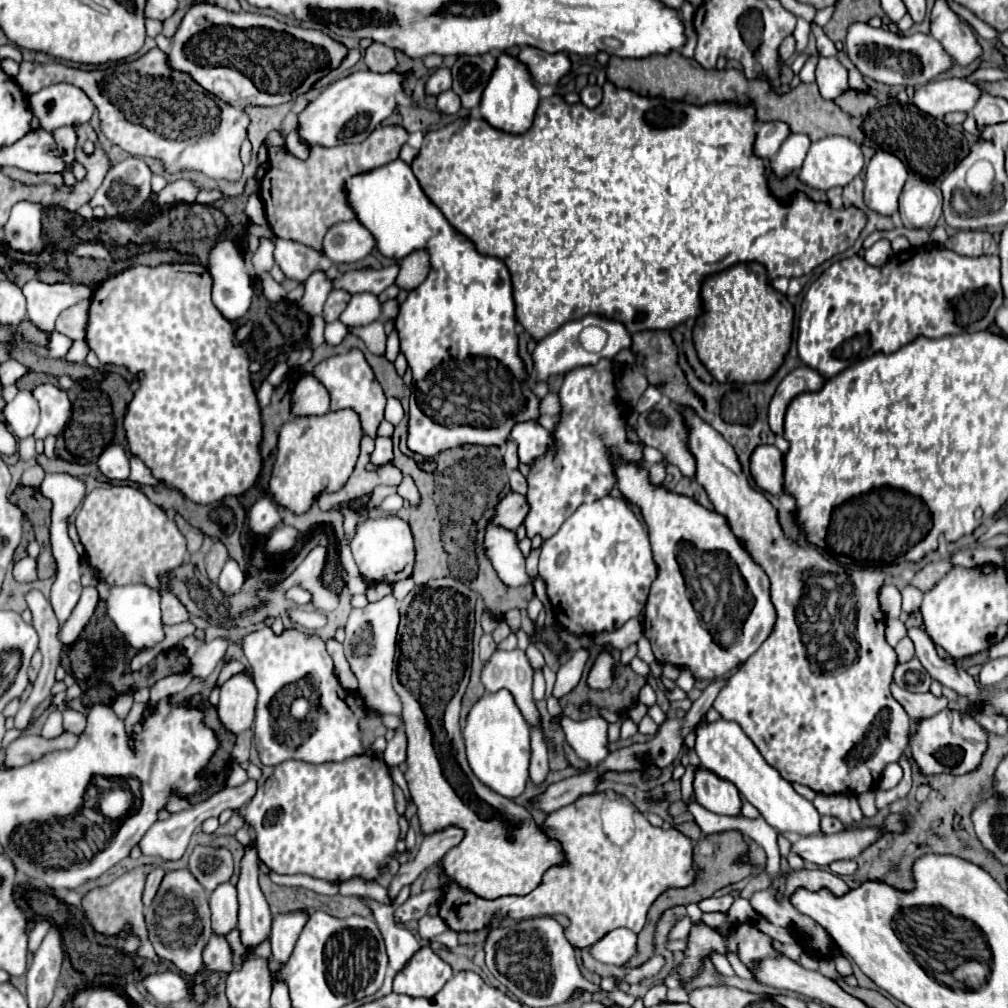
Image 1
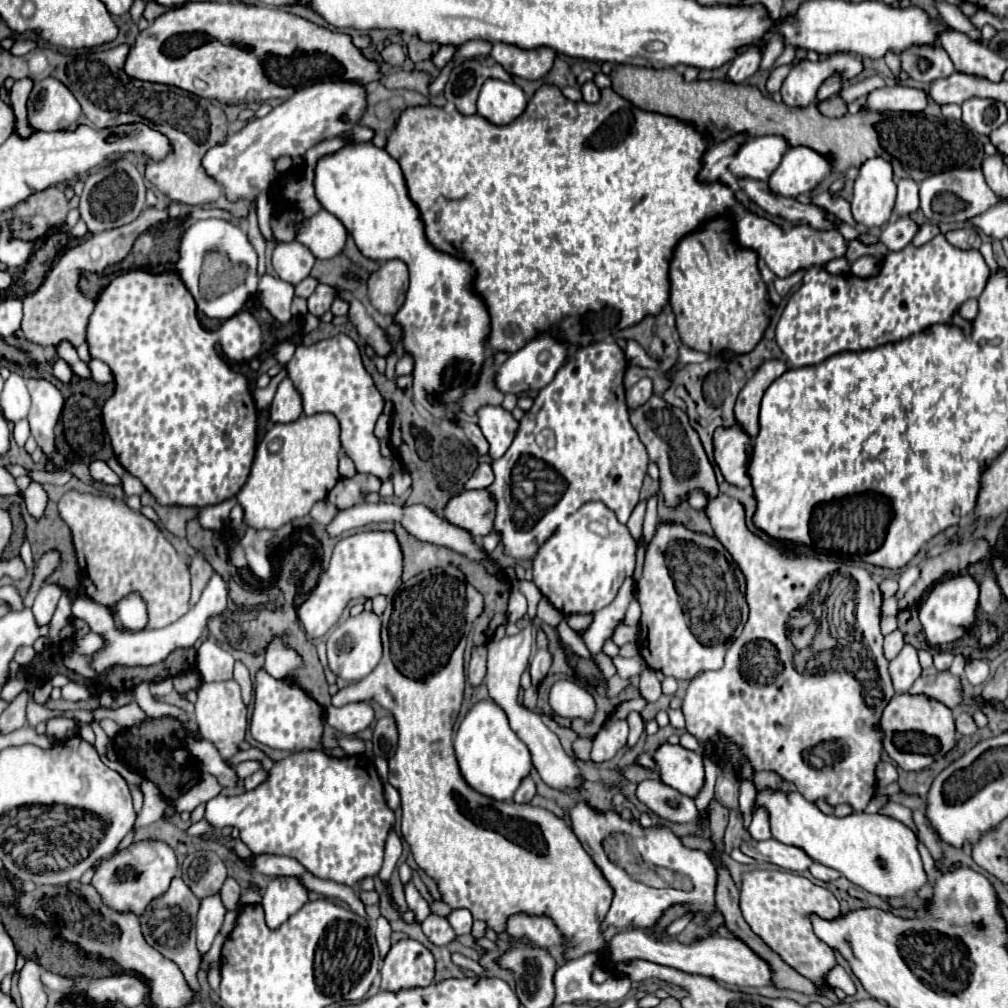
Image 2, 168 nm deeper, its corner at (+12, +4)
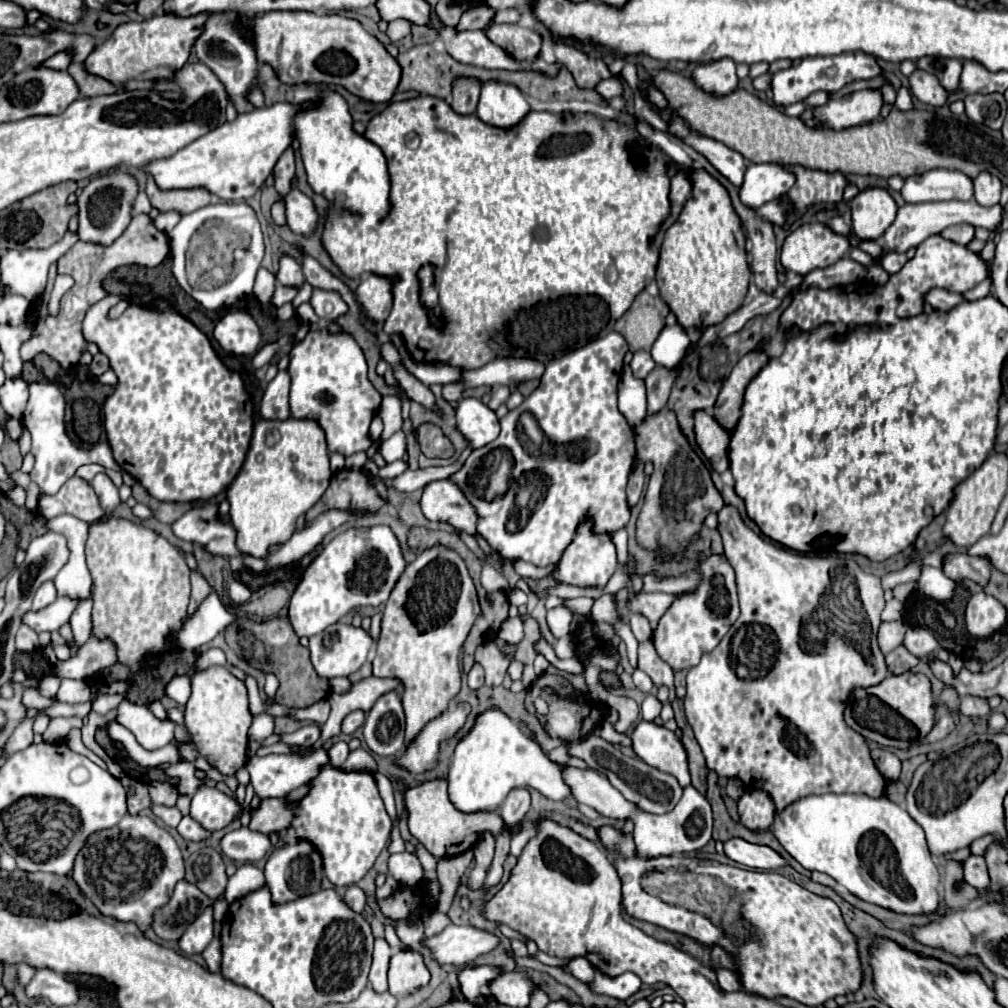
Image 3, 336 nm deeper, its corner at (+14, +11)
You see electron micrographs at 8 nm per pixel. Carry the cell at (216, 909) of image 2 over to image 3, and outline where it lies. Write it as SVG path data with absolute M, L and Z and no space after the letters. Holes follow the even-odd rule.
M204 908L204 912L186 928L184 936L180 938L180 948L186 956L200 954L212 940L212 908Z

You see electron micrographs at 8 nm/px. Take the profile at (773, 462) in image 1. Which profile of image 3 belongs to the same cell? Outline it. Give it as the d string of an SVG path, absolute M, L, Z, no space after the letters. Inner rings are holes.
M712 408L694 414L694 430L696 430L696 442L702 448L708 462L712 464L712 468L720 474L726 472L730 468L730 458L728 458L730 432L722 428Z

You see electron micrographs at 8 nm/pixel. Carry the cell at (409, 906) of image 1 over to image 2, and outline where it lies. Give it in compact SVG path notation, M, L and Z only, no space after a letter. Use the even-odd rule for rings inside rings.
M380 917L378 921L376 921L376 941L378 941L378 949L380 949L380 955L382 955L382 959L386 957L386 953L390 951L390 923L384 919L384 917Z

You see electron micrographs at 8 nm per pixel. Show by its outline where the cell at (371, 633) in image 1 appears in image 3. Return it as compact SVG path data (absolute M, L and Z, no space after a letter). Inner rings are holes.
M336 622L336 624L328 626L324 632L312 636L308 648L310 648L312 664L318 672L318 676L334 678L334 676L350 676L356 670L360 670L360 666L366 662L368 654L374 650L374 644L376 644L374 638L364 628Z

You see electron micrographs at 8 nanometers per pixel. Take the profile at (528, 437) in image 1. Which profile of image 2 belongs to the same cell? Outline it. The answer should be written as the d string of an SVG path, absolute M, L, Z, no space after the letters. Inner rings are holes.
M492 405L478 409L476 417L478 417L478 427L480 427L482 435L486 437L488 445L490 445L488 455L492 459L500 459L514 439L518 421L510 415L510 411L502 409L502 407L492 407Z

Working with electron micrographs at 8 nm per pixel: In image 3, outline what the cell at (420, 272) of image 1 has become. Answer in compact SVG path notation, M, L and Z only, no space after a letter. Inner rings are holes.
M368 274L368 278L362 280L358 290L356 290L356 298L358 298L362 310L366 310L364 314L376 326L382 326L386 322L386 318L390 316L390 310L392 310L392 304L394 304L392 288L394 288L392 278Z

